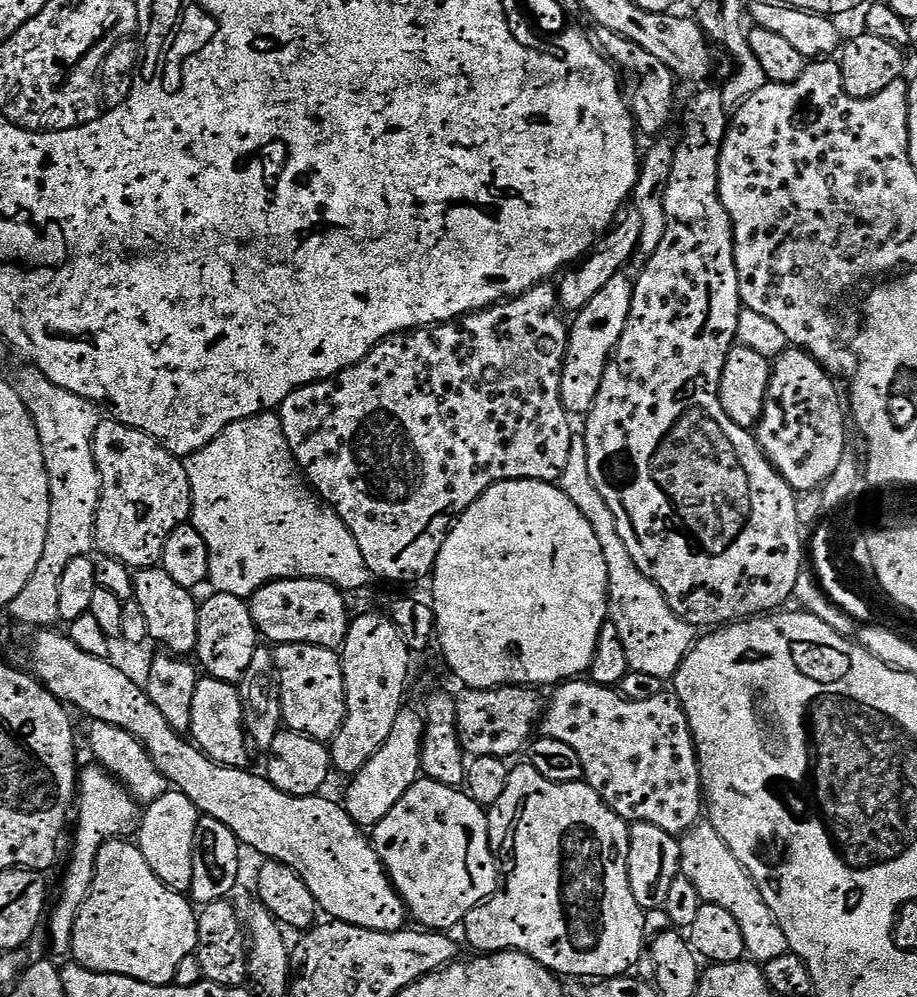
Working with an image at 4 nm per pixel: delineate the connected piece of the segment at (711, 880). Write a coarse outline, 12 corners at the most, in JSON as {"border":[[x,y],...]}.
{"border":[[711,823],[680,840],[680,870],[738,918],[749,957],[790,950],[742,862]]}

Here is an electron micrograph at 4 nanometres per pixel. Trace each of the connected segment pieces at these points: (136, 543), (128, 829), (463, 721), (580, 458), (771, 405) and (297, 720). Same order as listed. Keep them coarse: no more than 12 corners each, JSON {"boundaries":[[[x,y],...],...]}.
{"boundaries":[[[101,419],[95,547],[157,567],[189,523],[183,459]],[[99,766],[78,776],[76,841],[48,936],[72,951],[103,844],[138,828],[138,804]],[[532,686],[455,697],[469,757],[527,749],[546,707]],[[573,435],[559,487],[594,526],[631,671],[667,681],[698,639],[630,558]],[[802,348],[771,361],[760,449],[792,491],[846,451],[833,377]],[[275,649],[283,727],[331,741],[348,717],[339,655]]]}

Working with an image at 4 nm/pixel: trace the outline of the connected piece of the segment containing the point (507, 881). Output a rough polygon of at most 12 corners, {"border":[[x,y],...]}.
{"border":[[521,762],[487,809],[480,954],[631,973],[630,827]]}

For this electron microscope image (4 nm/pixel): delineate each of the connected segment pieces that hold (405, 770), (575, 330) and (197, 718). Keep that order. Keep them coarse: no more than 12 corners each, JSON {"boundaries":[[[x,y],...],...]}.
{"boundaries":[[[411,706],[351,777],[342,803],[371,830],[421,779],[423,715]],[[614,274],[569,327],[560,397],[592,408],[633,298]],[[197,679],[190,736],[214,763],[249,767],[237,685]]]}

